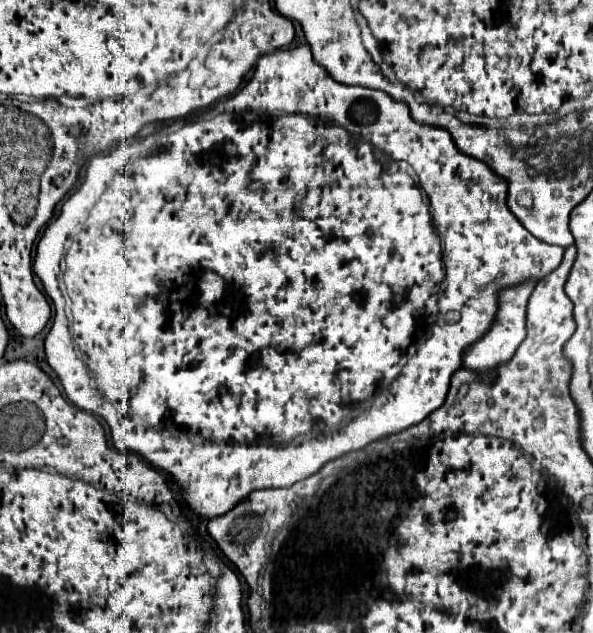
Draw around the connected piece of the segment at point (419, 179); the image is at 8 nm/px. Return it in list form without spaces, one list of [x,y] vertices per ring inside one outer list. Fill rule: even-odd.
[[[307,44],[297,46],[297,48],[291,48],[291,50],[277,50],[277,52],[273,52],[273,54],[261,56],[261,60],[257,62],[255,74],[253,74],[253,78],[247,82],[247,86],[239,90],[235,96],[229,97],[225,102],[221,102],[219,108],[221,108],[223,104],[225,104],[225,111],[223,114],[203,116],[203,118],[209,118],[209,120],[203,120],[203,118],[193,120],[193,122],[189,122],[189,124],[177,128],[175,132],[171,132],[171,134],[167,134],[167,136],[161,136],[161,134],[151,136],[151,138],[149,138],[149,150],[143,152],[143,154],[141,154],[139,158],[135,158],[135,160],[133,160],[133,156],[131,156],[129,162],[127,162],[129,144],[121,144],[123,148],[117,148],[117,150],[113,150],[111,154],[99,154],[99,156],[91,158],[91,162],[89,162],[89,166],[87,166],[85,182],[83,182],[83,184],[79,186],[79,190],[73,192],[73,194],[69,196],[69,200],[63,204],[59,218],[57,218],[55,222],[51,222],[51,224],[47,226],[47,230],[43,232],[43,238],[39,240],[39,246],[37,246],[37,258],[35,258],[35,264],[33,264],[33,272],[41,278],[41,282],[43,282],[45,290],[47,290],[49,298],[51,298],[53,304],[55,304],[55,320],[53,320],[53,326],[51,326],[47,338],[45,338],[45,354],[47,354],[47,362],[49,362],[49,366],[57,372],[57,376],[59,376],[59,380],[61,380],[61,384],[63,384],[63,388],[65,388],[65,394],[70,402],[77,406],[77,408],[81,408],[81,410],[87,410],[87,412],[97,414],[98,417],[109,424],[112,446],[114,448],[127,450],[127,452],[137,452],[137,454],[141,454],[147,462],[151,462],[153,466],[159,466],[161,470],[163,470],[163,468],[165,468],[165,470],[177,468],[177,474],[173,472],[171,476],[181,484],[181,488],[183,488],[183,498],[187,500],[187,504],[189,504],[197,514],[201,514],[201,516],[205,516],[205,518],[217,518],[217,516],[223,516],[225,512],[233,510],[235,504],[243,502],[253,490],[261,490],[261,488],[263,488],[263,480],[271,482],[271,484],[273,484],[271,488],[285,488],[285,486],[291,486],[291,484],[295,484],[297,480],[303,480],[303,478],[307,478],[307,476],[319,472],[319,470],[321,470],[327,462],[331,462],[331,460],[337,460],[337,458],[341,458],[341,456],[345,456],[345,454],[349,454],[349,452],[361,450],[361,448],[365,448],[367,444],[371,444],[371,442],[375,442],[375,440],[387,438],[387,436],[391,436],[391,434],[395,434],[395,432],[401,432],[401,430],[405,430],[405,428],[409,428],[409,426],[415,426],[415,424],[419,424],[421,420],[425,420],[433,410],[437,410],[439,406],[443,406],[443,402],[445,402],[445,398],[447,398],[447,392],[449,392],[451,376],[453,376],[453,372],[457,372],[457,370],[461,368],[461,356],[463,356],[465,348],[467,348],[469,344],[473,344],[475,340],[479,340],[479,338],[483,336],[483,332],[487,332],[489,324],[493,322],[493,316],[495,316],[495,310],[497,310],[497,292],[499,292],[501,288],[505,288],[505,286],[513,286],[513,284],[523,282],[523,280],[527,280],[527,278],[543,278],[543,276],[547,276],[549,272],[553,272],[553,270],[561,264],[561,258],[563,258],[563,252],[565,252],[563,248],[545,244],[545,242],[541,242],[541,240],[537,240],[535,236],[529,236],[529,232],[521,226],[521,222],[509,212],[509,206],[505,204],[505,192],[507,192],[505,180],[501,180],[501,176],[497,176],[487,164],[481,164],[481,160],[471,158],[471,156],[465,156],[463,152],[459,152],[457,146],[453,144],[453,138],[449,136],[449,132],[445,132],[443,128],[437,128],[437,126],[431,126],[431,124],[421,124],[421,122],[413,120],[413,118],[411,118],[411,112],[409,112],[409,108],[407,108],[407,104],[405,104],[405,102],[393,100],[393,98],[387,96],[385,92],[371,90],[371,88],[363,88],[363,86],[347,86],[347,84],[335,82],[335,80],[333,80],[319,64],[315,64],[313,54],[311,54],[311,48],[309,48]],[[248,111],[258,113],[259,116],[241,116],[241,114]],[[307,116],[321,116],[321,124],[319,124],[317,120],[309,120]],[[323,120],[333,120],[335,124],[323,122]],[[427,198],[429,198],[429,204],[431,204],[433,224],[435,224],[435,228],[437,228],[437,232],[439,232],[439,236],[441,236],[441,240],[443,240],[443,244],[445,244],[445,250],[443,250],[443,256],[445,256],[445,280],[443,280],[443,262],[441,262],[441,252],[439,252],[439,238],[437,238],[437,234],[435,234],[435,230],[433,230],[433,224],[431,224],[431,214],[429,214]],[[79,224],[83,224],[83,226],[81,226],[81,232],[73,238],[73,244],[71,244],[71,248],[69,248],[69,252],[67,252],[67,256],[65,256],[67,268],[65,268],[65,276],[63,276],[65,286],[67,286],[67,294],[69,294],[69,298],[71,298],[70,317],[73,317],[71,336],[71,334],[69,334],[69,326],[67,326],[67,316],[65,316],[65,296],[63,296],[61,286],[59,286],[59,274],[61,274],[61,258],[63,258],[63,254],[65,254],[65,242],[69,240],[69,236],[73,234],[73,230],[75,230]],[[109,278],[111,278],[111,294],[105,296],[105,294],[103,294],[103,280],[109,282]],[[231,284],[235,284],[235,288],[237,288],[235,292],[231,290]],[[437,294],[439,294],[439,316],[437,316],[437,324],[433,324],[431,336],[429,336],[427,342],[417,350],[417,342],[425,340],[425,336],[429,334],[427,328],[431,326],[433,316],[437,314]],[[385,386],[389,386],[389,388],[383,390],[381,394],[377,394],[375,400],[373,400],[373,392],[377,392],[379,388],[385,388]],[[295,436],[298,436],[295,441],[288,444],[279,444],[279,446],[273,446],[273,444],[257,444],[257,442],[263,442],[263,440],[273,440],[273,442],[277,442],[277,440],[293,440]],[[221,504],[229,504],[229,508],[225,508],[225,512],[221,512]]]

